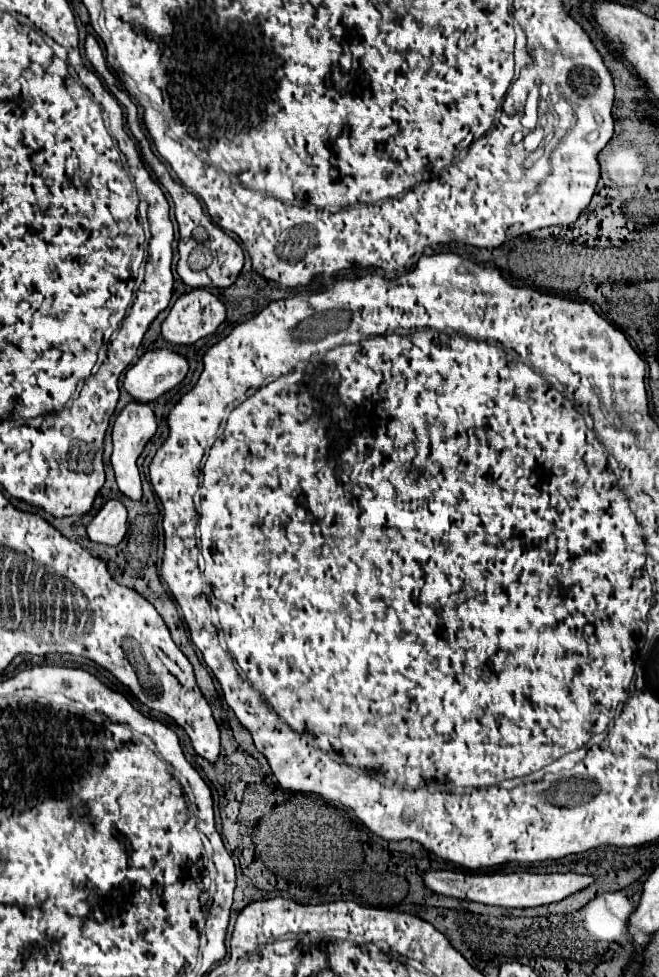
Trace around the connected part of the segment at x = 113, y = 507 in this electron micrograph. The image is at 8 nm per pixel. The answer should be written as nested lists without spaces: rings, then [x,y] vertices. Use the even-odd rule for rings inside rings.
[[[107,500],[87,524],[87,536],[99,544],[119,544],[127,532],[127,510],[119,500]]]

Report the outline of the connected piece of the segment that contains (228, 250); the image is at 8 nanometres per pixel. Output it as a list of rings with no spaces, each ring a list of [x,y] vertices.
[[[87,36],[87,40],[85,40],[85,56],[87,56],[87,60],[91,62],[91,66],[95,68],[95,72],[105,80],[109,92],[119,100],[121,106],[125,106],[125,110],[127,110],[127,126],[129,126],[131,134],[137,138],[145,162],[151,166],[151,170],[155,172],[157,180],[167,188],[167,192],[169,192],[171,198],[173,198],[175,218],[177,218],[177,224],[179,224],[179,262],[177,262],[177,274],[179,274],[181,280],[183,280],[187,286],[191,286],[191,288],[227,288],[227,286],[231,286],[231,284],[237,280],[237,276],[239,276],[239,272],[241,272],[241,268],[243,268],[243,260],[245,260],[245,258],[243,258],[241,246],[239,246],[227,232],[223,232],[221,228],[217,228],[217,226],[209,220],[209,216],[203,212],[199,200],[197,200],[187,188],[183,188],[181,184],[177,184],[177,182],[171,178],[171,174],[169,174],[169,170],[165,168],[165,164],[153,154],[147,136],[145,136],[143,130],[139,128],[137,106],[135,106],[135,104],[131,102],[131,98],[119,88],[115,76],[113,76],[113,74],[109,72],[109,68],[107,68],[103,50],[101,50],[99,42],[97,42],[93,36]]]

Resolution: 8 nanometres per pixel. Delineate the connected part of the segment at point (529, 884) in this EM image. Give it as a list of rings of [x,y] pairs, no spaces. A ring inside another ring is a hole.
[[[425,870],[421,876],[423,876],[423,884],[431,892],[463,898],[463,900],[473,900],[481,904],[491,904],[491,906],[507,906],[507,908],[527,908],[527,906],[559,902],[593,882],[593,876],[581,876],[575,872],[567,872],[567,874],[533,874],[533,872],[467,874],[467,872],[453,872],[453,870]]]

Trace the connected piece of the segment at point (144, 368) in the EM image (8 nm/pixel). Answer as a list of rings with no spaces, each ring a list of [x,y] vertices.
[[[171,350],[145,352],[137,364],[127,370],[123,388],[131,398],[147,404],[177,386],[187,370],[187,360]]]

